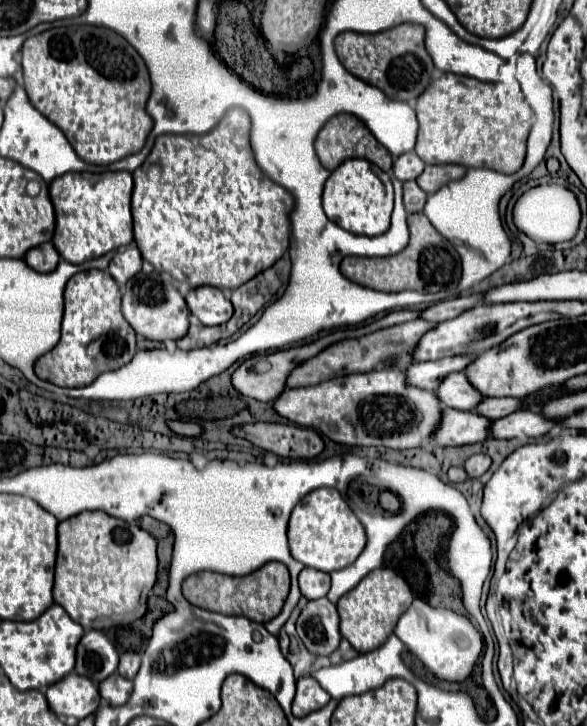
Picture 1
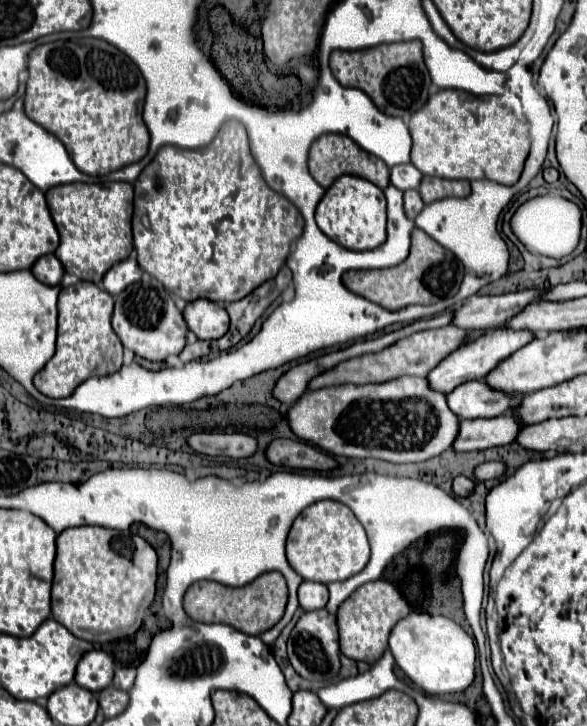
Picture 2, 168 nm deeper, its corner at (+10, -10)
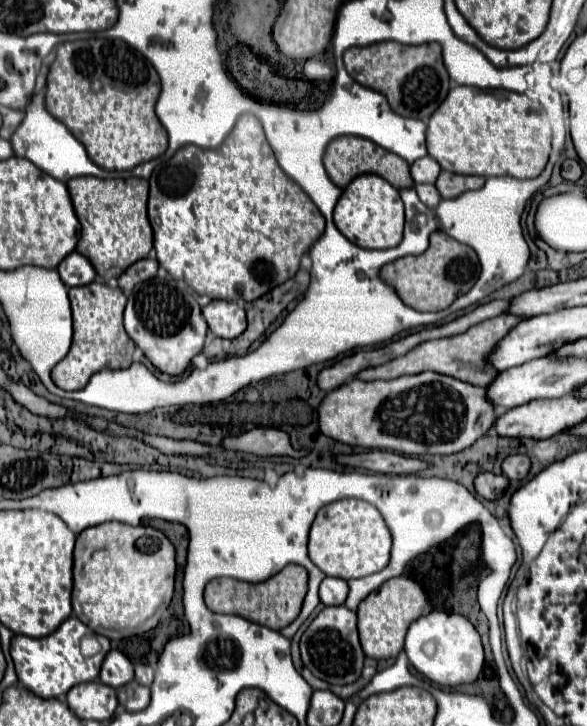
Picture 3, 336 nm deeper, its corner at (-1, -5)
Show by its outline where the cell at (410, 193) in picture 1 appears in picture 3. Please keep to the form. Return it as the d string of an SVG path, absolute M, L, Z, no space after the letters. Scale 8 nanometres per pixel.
M416 185L416 193L418 193L420 201L426 203L430 209L434 209L440 203L440 199L442 199L434 185Z

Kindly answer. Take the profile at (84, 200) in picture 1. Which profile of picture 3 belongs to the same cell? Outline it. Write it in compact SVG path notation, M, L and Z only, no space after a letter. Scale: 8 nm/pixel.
M76 177L68 181L68 191L74 203L74 211L82 225L82 237L76 251L82 253L94 265L100 279L108 281L122 275L132 263L148 257L154 233L148 221L148 181L130 179L98 179L98 177Z

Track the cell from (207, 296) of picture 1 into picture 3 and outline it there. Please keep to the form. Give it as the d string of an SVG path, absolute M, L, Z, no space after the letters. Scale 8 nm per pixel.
M210 301L204 309L204 319L210 331L222 339L236 339L244 333L246 311L234 301Z

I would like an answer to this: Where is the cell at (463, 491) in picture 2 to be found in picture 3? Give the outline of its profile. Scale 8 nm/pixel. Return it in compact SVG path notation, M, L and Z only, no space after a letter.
M480 473L474 481L474 487L478 491L478 495L482 495L484 499L500 499L502 493L508 489L510 479L504 475L494 475L494 473Z

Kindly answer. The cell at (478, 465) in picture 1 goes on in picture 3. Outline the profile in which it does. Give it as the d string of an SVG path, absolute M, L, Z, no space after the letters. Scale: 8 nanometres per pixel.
M510 455L502 463L502 471L510 481L522 481L530 471L530 459L526 455Z

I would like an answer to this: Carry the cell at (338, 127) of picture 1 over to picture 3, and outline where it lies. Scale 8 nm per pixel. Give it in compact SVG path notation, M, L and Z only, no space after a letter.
M346 135L346 137L336 137L334 141L330 141L330 145L326 147L326 155L324 155L324 167L326 167L328 177L340 189L346 189L346 185L352 179L356 179L358 175L364 175L364 173L376 173L376 175L388 179L388 183L392 183L396 189L406 189L406 187L416 185L410 175L410 165L402 157L398 157L398 155L394 155L394 153L390 153L390 151L386 151L386 149L378 147L376 143L362 139L362 137Z

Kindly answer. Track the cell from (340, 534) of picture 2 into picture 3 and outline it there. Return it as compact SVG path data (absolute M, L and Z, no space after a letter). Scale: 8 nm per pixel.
M342 499L322 507L310 529L310 559L330 577L360 579L382 571L390 561L392 535L380 511L360 499Z

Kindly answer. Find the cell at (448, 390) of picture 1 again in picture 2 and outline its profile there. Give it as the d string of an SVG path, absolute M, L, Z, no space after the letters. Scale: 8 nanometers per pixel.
M473 380L447 394L447 406L459 418L495 418L517 406L521 396L493 392L487 384Z

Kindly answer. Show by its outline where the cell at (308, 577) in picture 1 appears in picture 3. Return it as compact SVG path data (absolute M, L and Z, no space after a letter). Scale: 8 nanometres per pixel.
M326 577L320 583L320 599L324 605L344 605L348 597L348 583L338 577Z

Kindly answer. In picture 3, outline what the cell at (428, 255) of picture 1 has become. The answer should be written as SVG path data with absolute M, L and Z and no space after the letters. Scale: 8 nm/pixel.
M434 231L430 247L422 255L408 255L388 263L382 269L382 277L390 283L400 299L418 311L442 311L448 309L460 295L474 287L480 275L480 261L472 247L458 243L444 231Z

